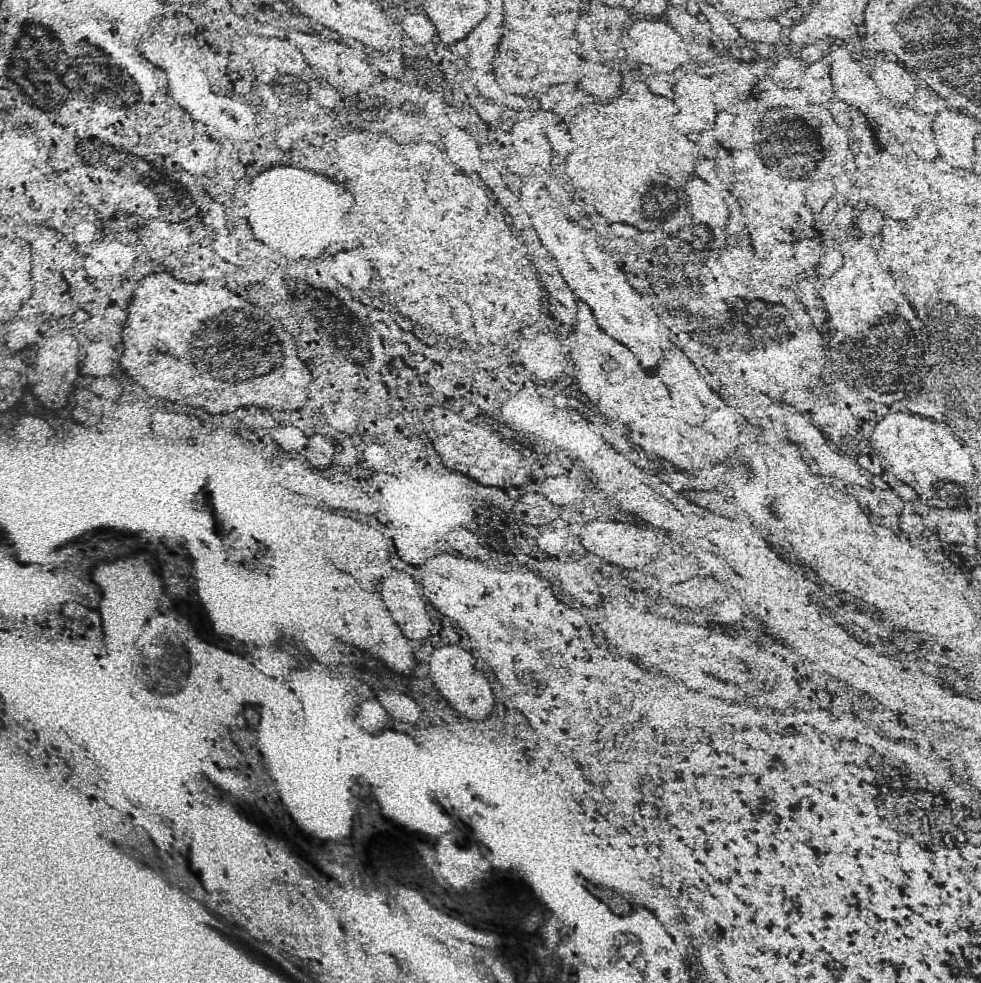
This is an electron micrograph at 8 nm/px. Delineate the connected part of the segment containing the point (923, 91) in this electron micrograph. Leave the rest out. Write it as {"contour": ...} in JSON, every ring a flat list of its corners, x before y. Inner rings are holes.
{"contour":[[920,79,915,107,917,107,923,115,935,115,944,105,946,105,946,101,941,99,941,97,937,97,937,93]]}

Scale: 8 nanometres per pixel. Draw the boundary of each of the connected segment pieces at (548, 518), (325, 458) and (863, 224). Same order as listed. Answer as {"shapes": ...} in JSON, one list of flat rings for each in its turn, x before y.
{"shapes":[[[527,493,515,505,517,517,527,525,551,525,557,521,557,507,541,493]],[[319,433,313,435,309,451,307,451,307,461,317,469,323,469,325,465,329,465,333,461,333,445,331,445,331,441,327,437,319,435]],[[869,207,869,209,865,209,865,211,861,213,859,227,861,227,863,233,875,235,875,233,879,233,879,231,883,229,883,223,885,223,885,215,883,215,879,209]]]}

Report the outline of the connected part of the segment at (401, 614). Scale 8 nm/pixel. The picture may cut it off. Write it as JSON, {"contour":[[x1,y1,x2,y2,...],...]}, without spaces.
{"contour":[[393,573,381,585,381,599,385,607,391,611,393,619,401,627,401,631,421,643,431,635,431,623,425,617,425,603,421,601,413,579,405,573]]}

